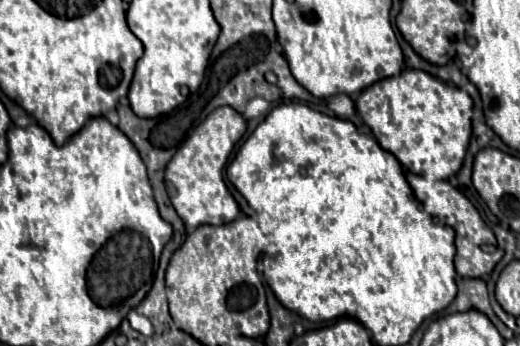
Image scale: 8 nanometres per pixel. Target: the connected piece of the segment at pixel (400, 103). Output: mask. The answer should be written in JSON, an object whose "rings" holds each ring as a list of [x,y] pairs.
{"rings":[[[404,69],[398,77],[386,77],[364,89],[356,99],[356,111],[406,171],[426,179],[448,179],[462,167],[472,133],[472,99],[466,91],[420,69]]]}

